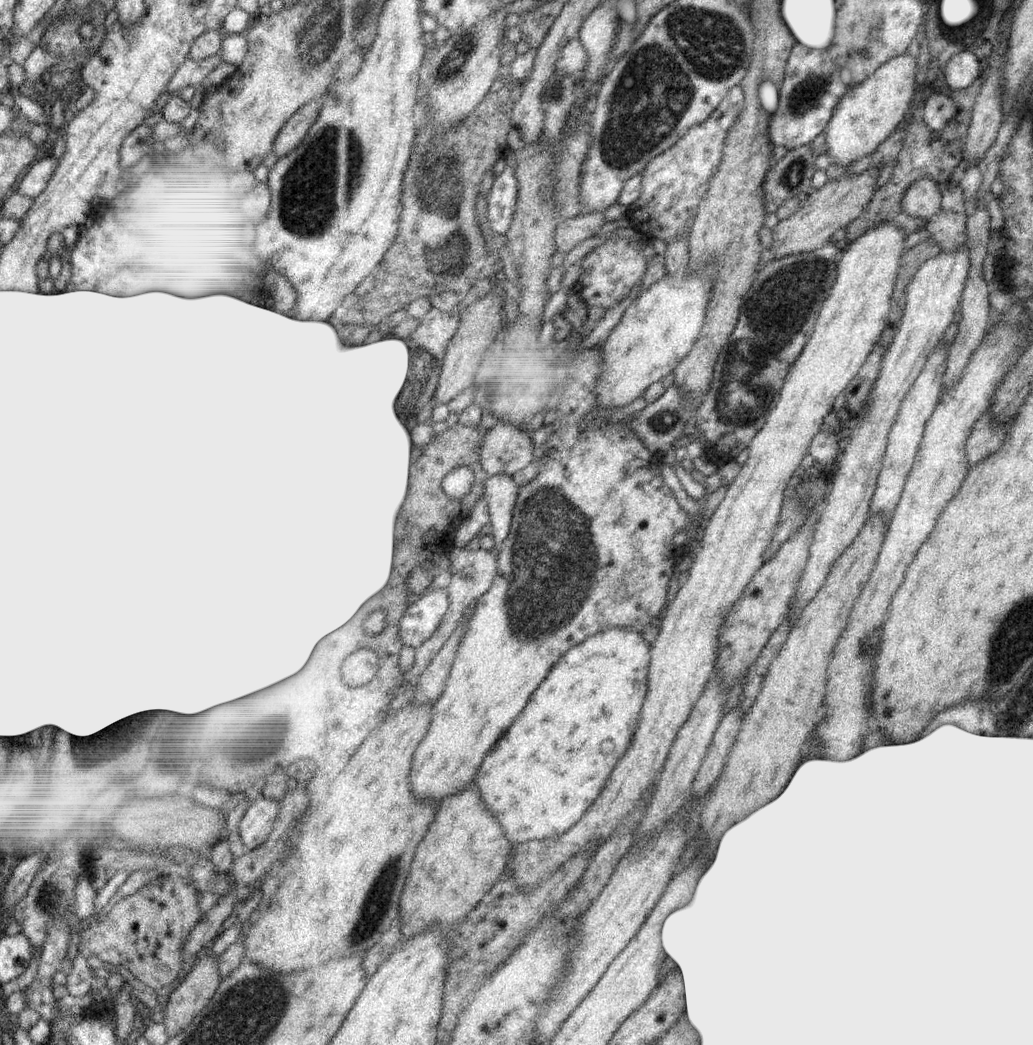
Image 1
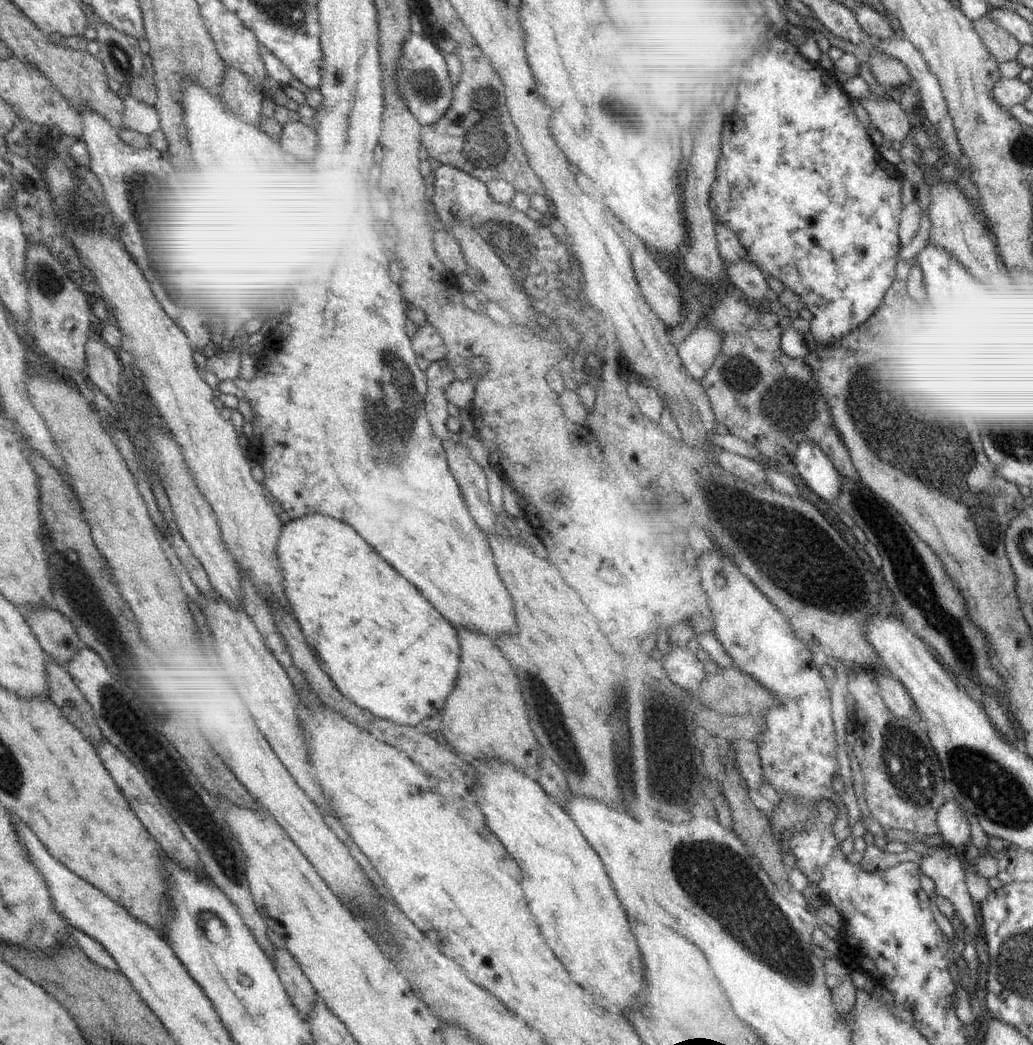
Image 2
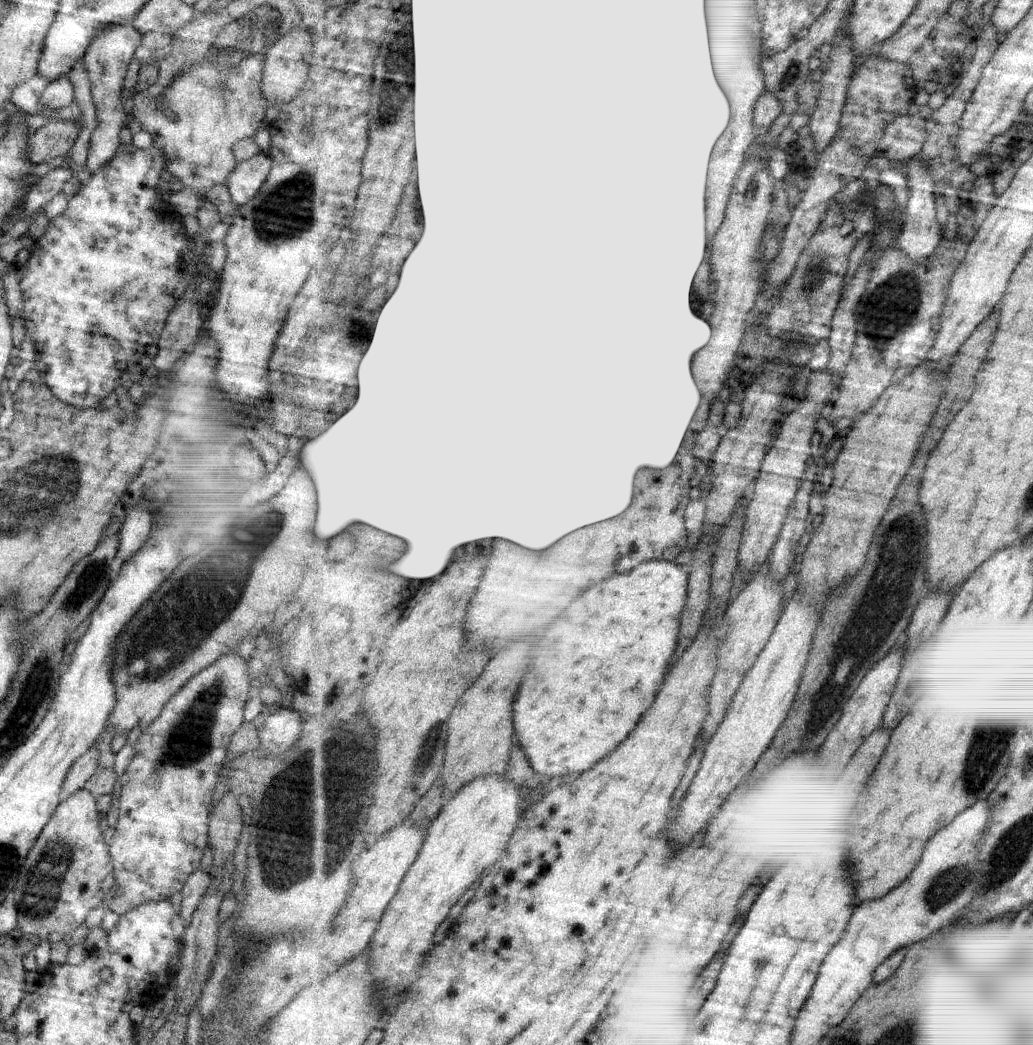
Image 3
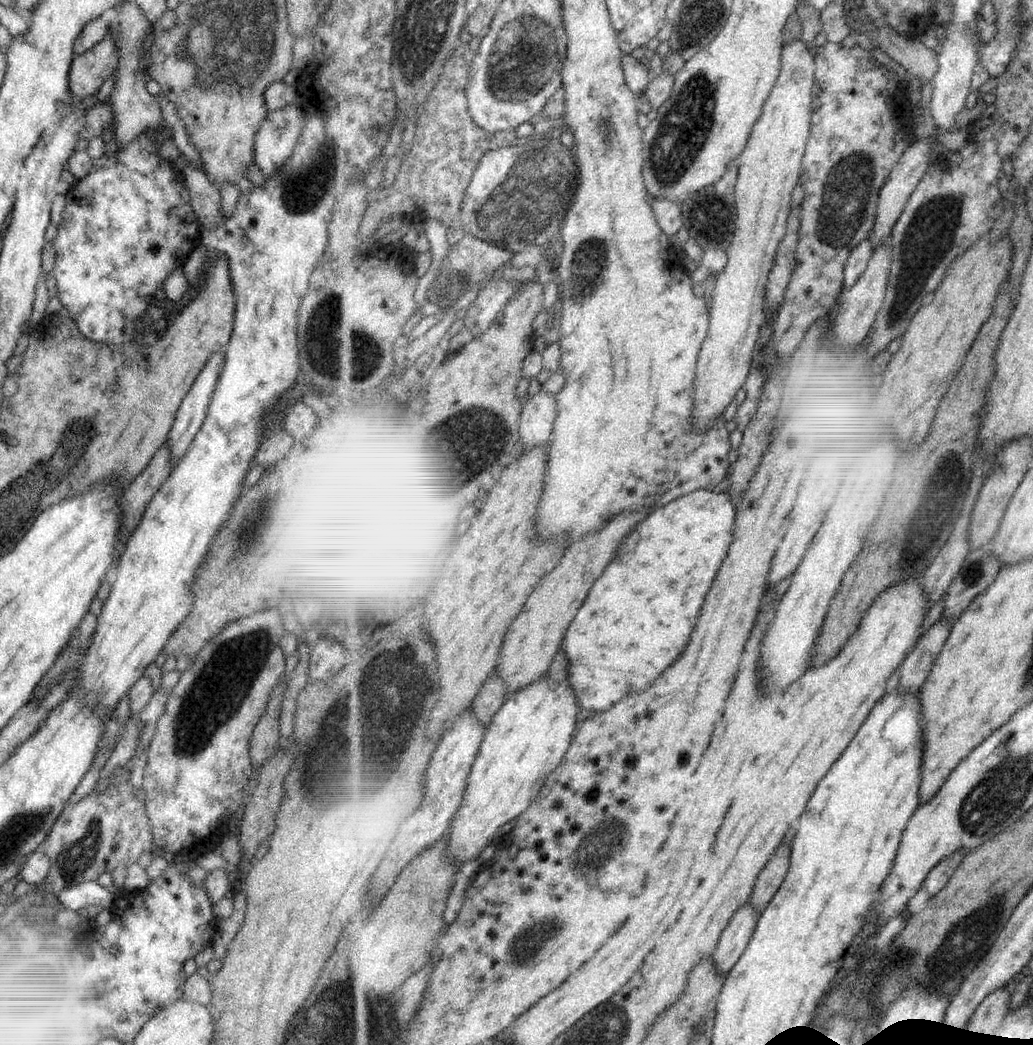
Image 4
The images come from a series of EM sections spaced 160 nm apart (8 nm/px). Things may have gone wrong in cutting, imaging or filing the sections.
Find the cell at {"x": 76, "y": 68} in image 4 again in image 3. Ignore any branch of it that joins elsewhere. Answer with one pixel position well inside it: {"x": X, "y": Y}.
{"x": 54, "y": 139}

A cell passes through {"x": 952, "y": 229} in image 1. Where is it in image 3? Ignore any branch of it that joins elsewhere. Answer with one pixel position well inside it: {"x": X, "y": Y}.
{"x": 906, "y": 138}

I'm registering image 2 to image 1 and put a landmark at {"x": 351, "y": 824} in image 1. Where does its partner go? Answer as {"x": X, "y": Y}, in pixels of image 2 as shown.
{"x": 607, "y": 701}

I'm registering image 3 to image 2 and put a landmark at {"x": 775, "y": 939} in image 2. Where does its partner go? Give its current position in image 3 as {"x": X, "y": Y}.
{"x": 197, "y": 1023}

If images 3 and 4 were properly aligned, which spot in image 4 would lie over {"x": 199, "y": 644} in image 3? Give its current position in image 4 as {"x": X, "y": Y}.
{"x": 232, "y": 591}

